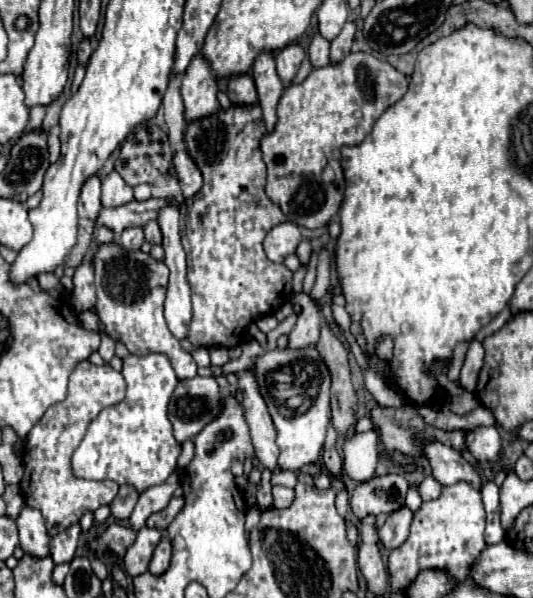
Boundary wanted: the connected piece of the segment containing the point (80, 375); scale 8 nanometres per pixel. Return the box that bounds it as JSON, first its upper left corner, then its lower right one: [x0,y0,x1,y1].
[19,360,125,536]

